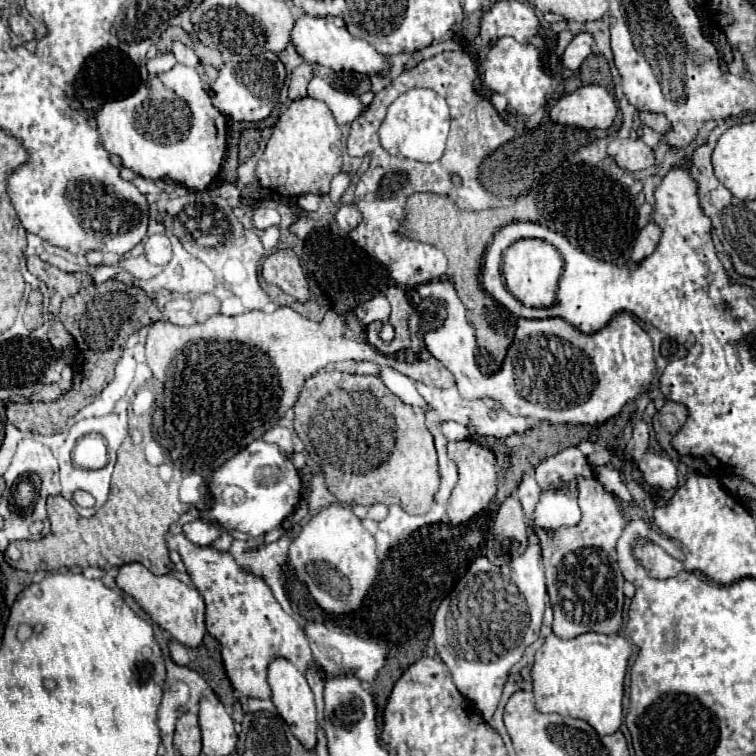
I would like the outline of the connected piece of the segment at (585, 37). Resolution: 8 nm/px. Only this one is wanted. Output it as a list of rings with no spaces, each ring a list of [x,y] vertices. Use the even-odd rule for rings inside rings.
[[[579,33],[569,43],[569,47],[563,53],[563,65],[571,71],[577,71],[583,59],[587,59],[593,53],[593,35],[591,33]]]

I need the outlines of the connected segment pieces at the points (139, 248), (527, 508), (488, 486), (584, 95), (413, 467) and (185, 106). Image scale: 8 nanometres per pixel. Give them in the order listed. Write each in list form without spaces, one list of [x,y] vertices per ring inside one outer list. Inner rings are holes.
[[[149,205],[149,224],[148,224],[148,229],[147,229],[147,235],[144,237],[144,239],[131,251],[127,252],[121,259],[137,259],[137,257],[145,257],[146,258],[146,253],[145,253],[145,243],[147,243],[147,239],[151,237],[151,235],[156,235],[156,234],[165,234],[165,233],[149,233],[149,225],[151,225],[151,205]]]
[[[525,475],[523,477],[523,481],[521,481],[519,489],[517,489],[517,497],[519,497],[521,505],[523,505],[523,511],[525,511],[527,519],[531,521],[535,505],[537,505],[537,501],[541,497],[541,487],[537,485],[537,481],[535,481],[533,475]]]
[[[473,439],[449,441],[447,443],[447,455],[459,467],[459,481],[457,481],[455,489],[451,491],[449,505],[447,505],[447,513],[451,517],[451,523],[457,525],[457,523],[463,523],[463,521],[469,521],[473,515],[477,515],[479,511],[483,511],[489,505],[489,501],[495,497],[499,467],[497,467],[495,453],[489,451],[489,449],[485,449],[483,445],[479,445]]]
[[[579,87],[575,93],[561,97],[551,109],[553,121],[579,129],[607,129],[615,115],[615,99],[603,87]]]
[[[335,369],[315,373],[305,381],[305,387],[293,405],[295,409],[295,431],[303,441],[307,453],[313,459],[313,447],[319,453],[319,469],[325,477],[329,493],[343,505],[399,505],[407,513],[427,513],[433,497],[439,489],[437,453],[433,437],[425,425],[425,413],[419,407],[403,403],[391,395],[387,387],[373,375],[345,375]]]
[[[177,63],[157,79],[163,85],[161,89],[155,89],[155,83],[141,85],[127,99],[107,101],[97,111],[95,121],[103,147],[119,155],[123,167],[133,169],[145,179],[171,177],[189,189],[207,189],[225,157],[227,119],[213,107],[195,69]]]

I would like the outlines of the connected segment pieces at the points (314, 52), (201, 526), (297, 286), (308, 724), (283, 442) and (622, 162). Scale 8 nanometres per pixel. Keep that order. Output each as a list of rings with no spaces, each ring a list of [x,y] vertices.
[[[301,15],[295,19],[295,27],[291,31],[291,45],[307,63],[319,63],[323,67],[331,67],[333,71],[357,71],[357,73],[385,73],[389,69],[387,57],[379,55],[365,39],[353,37],[345,27],[337,27],[327,17],[311,17]]]
[[[195,519],[195,521],[183,525],[183,535],[191,543],[195,543],[199,547],[205,547],[205,545],[211,545],[221,535],[221,529],[213,523],[203,521],[203,519]]]
[[[277,249],[267,255],[261,265],[261,275],[267,283],[277,285],[295,301],[309,301],[309,285],[293,249]]]
[[[273,659],[269,665],[269,685],[273,691],[273,703],[279,711],[279,715],[285,719],[285,723],[291,727],[291,733],[301,741],[301,745],[309,751],[317,745],[317,709],[313,701],[313,693],[307,685],[307,679],[303,673],[297,671],[295,665],[291,665],[287,659]]]
[[[281,425],[271,427],[271,429],[263,435],[263,439],[265,439],[267,443],[275,443],[275,445],[281,449],[281,453],[285,453],[285,455],[291,455],[291,453],[293,453],[291,433],[289,433],[285,427],[281,427]]]
[[[625,139],[619,145],[609,145],[609,155],[619,167],[629,171],[647,169],[653,161],[653,151],[641,139]]]

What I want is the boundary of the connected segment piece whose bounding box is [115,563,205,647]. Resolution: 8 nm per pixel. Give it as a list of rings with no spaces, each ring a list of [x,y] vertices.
[[[141,563],[121,565],[115,581],[117,581],[117,587],[121,591],[131,595],[141,605],[141,609],[161,629],[165,629],[173,639],[177,639],[181,645],[185,645],[185,647],[199,647],[201,645],[203,635],[205,635],[205,623],[203,623],[205,603],[203,603],[199,591],[195,591],[195,587],[189,587],[189,585],[181,583],[179,579],[169,577],[169,575],[157,577]]]

